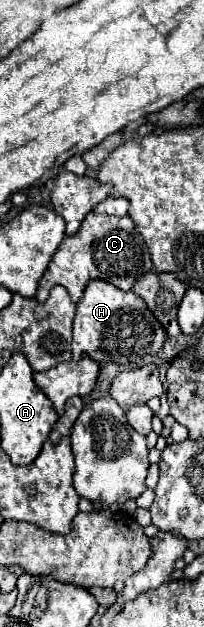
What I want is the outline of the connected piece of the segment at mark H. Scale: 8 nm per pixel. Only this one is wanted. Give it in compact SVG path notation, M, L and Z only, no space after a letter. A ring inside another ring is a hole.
M89 281L83 293L83 299L77 303L75 321L73 321L73 359L79 361L81 353L89 355L93 361L101 363L121 363L127 365L147 353L159 353L167 335L163 333L159 321L143 305L133 291L121 291L119 287L107 281Z

